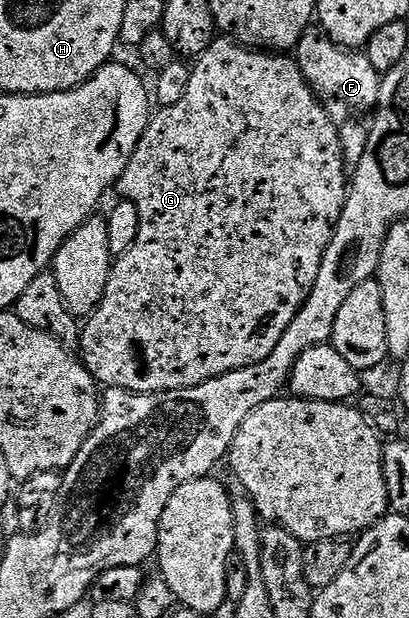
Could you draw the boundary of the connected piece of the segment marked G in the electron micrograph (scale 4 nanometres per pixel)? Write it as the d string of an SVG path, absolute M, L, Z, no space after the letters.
M238 42L226 43L212 44L210 50L194 61L188 88L176 105L160 107L152 115L118 185L118 195L137 206L137 238L131 249L112 263L109 282L99 307L86 317L81 328L81 363L100 385L107 388L124 388L127 392L185 390L269 358L269 354L273 354L273 346L281 342L281 334L289 330L300 306L307 301L313 282L317 282L317 270L321 270L333 226L341 218L341 210L347 201L349 170L341 158L336 121L319 105L319 99L305 82L298 64L287 54L256 50Z

